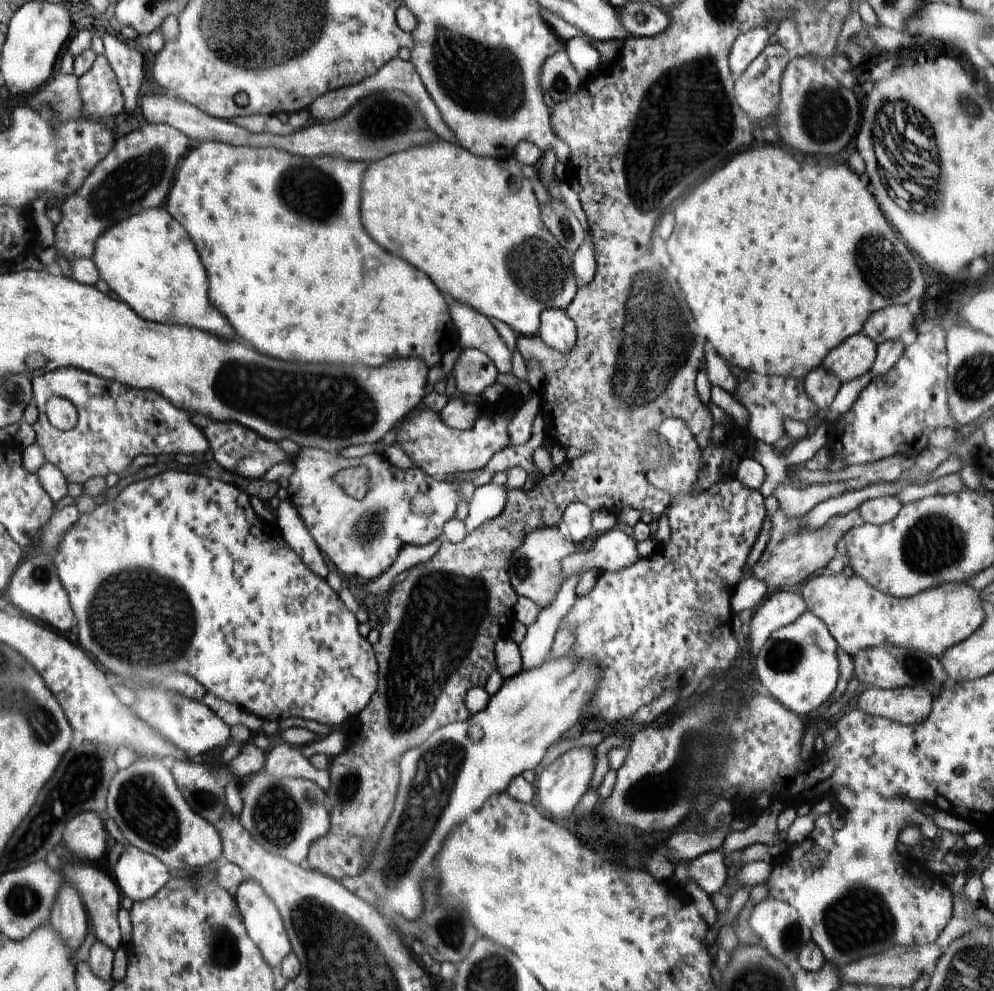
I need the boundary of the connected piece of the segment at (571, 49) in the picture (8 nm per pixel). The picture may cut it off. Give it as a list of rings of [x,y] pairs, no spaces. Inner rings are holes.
[[[576,36],[565,42],[565,51],[575,68],[578,78],[584,82],[592,74],[599,72],[601,56],[598,50],[582,36]]]

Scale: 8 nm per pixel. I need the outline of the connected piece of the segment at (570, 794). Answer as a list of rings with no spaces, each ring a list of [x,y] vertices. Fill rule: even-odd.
[[[580,746],[568,749],[561,757],[543,768],[536,782],[536,796],[538,802],[546,808],[547,816],[554,816],[560,820],[573,816],[574,807],[591,786],[595,764],[594,748]]]

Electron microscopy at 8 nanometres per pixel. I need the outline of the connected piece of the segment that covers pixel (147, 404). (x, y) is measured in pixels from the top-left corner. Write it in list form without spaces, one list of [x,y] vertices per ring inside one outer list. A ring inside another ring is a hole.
[[[62,367],[50,371],[43,375],[34,375],[34,404],[38,408],[39,417],[33,424],[36,434],[36,444],[40,446],[42,454],[44,454],[44,462],[53,464],[64,475],[67,484],[76,483],[84,486],[86,481],[94,477],[106,477],[112,474],[124,472],[128,469],[132,460],[138,454],[174,454],[174,452],[182,452],[182,454],[192,454],[196,458],[202,456],[209,458],[211,448],[203,436],[203,432],[190,420],[192,413],[187,410],[172,406],[166,398],[158,396],[158,392],[154,390],[134,390],[134,388],[126,388],[118,382],[110,379],[100,378],[98,375],[88,371],[77,369],[76,367]],[[59,396],[70,400],[74,404],[78,413],[77,423],[73,429],[61,431],[50,424],[48,417],[45,415],[46,403],[50,397]]]

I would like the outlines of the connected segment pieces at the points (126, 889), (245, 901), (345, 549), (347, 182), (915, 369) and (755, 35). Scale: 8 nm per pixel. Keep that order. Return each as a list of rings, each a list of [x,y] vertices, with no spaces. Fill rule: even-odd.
[[[126,844],[111,875],[119,890],[134,901],[154,897],[169,882],[169,867],[154,855]]]
[[[252,878],[244,879],[233,894],[236,906],[242,915],[246,932],[252,942],[256,942],[263,962],[272,969],[279,966],[284,957],[292,952],[291,942],[288,938],[281,914],[266,891]]]
[[[314,447],[297,448],[297,459],[294,462],[294,472],[288,476],[289,484],[287,489],[287,499],[290,501],[296,512],[303,520],[309,535],[312,536],[316,546],[326,556],[327,562],[332,569],[342,576],[357,576],[364,578],[366,582],[374,581],[380,577],[390,566],[402,548],[408,546],[426,546],[434,542],[436,538],[442,538],[442,527],[446,522],[454,518],[457,504],[465,501],[469,505],[469,500],[475,491],[476,486],[470,477],[450,477],[444,481],[436,480],[426,474],[420,467],[412,465],[410,468],[400,470],[392,466],[383,454],[364,455],[354,459],[345,459],[338,453],[330,453]],[[354,467],[366,467],[368,471],[368,488],[361,499],[352,498],[344,492],[344,489],[335,481],[335,474],[342,469]],[[418,492],[428,495],[432,503],[432,512],[428,515],[418,516],[410,510],[410,500]]]
[[[202,141],[189,150],[181,161],[182,166],[175,174],[169,190],[168,200],[164,205],[170,216],[186,228],[190,234],[200,260],[208,274],[208,298],[214,302],[226,320],[230,322],[236,336],[248,342],[254,350],[292,362],[338,362],[338,364],[366,364],[370,368],[381,367],[394,358],[419,358],[428,368],[440,365],[444,354],[461,344],[459,332],[452,320],[449,306],[439,288],[427,274],[416,270],[412,264],[398,255],[394,256],[374,242],[368,234],[362,220],[362,186],[367,165],[352,162],[342,157],[303,157],[278,150],[274,147],[237,147],[218,141]]]
[[[935,325],[905,348],[904,354],[886,374],[874,377],[865,386],[853,407],[838,421],[828,423],[829,447],[833,459],[841,458],[845,466],[870,464],[896,454],[917,457],[928,445],[928,434],[939,426],[958,429],[951,417],[946,381],[947,352],[943,327]]]
[[[756,27],[736,37],[728,55],[728,64],[734,81],[768,44],[769,37],[767,27]]]

